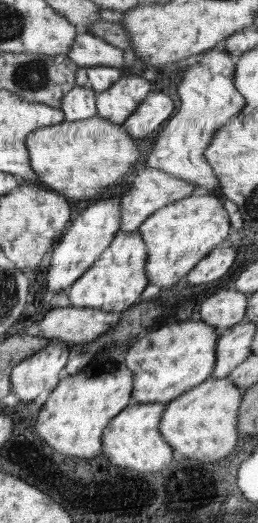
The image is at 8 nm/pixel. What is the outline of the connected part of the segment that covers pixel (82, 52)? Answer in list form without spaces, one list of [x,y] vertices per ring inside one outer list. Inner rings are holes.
[[[79,32],[67,52],[80,67],[111,66],[119,68],[124,65],[122,50],[108,44],[103,38],[88,32]]]

